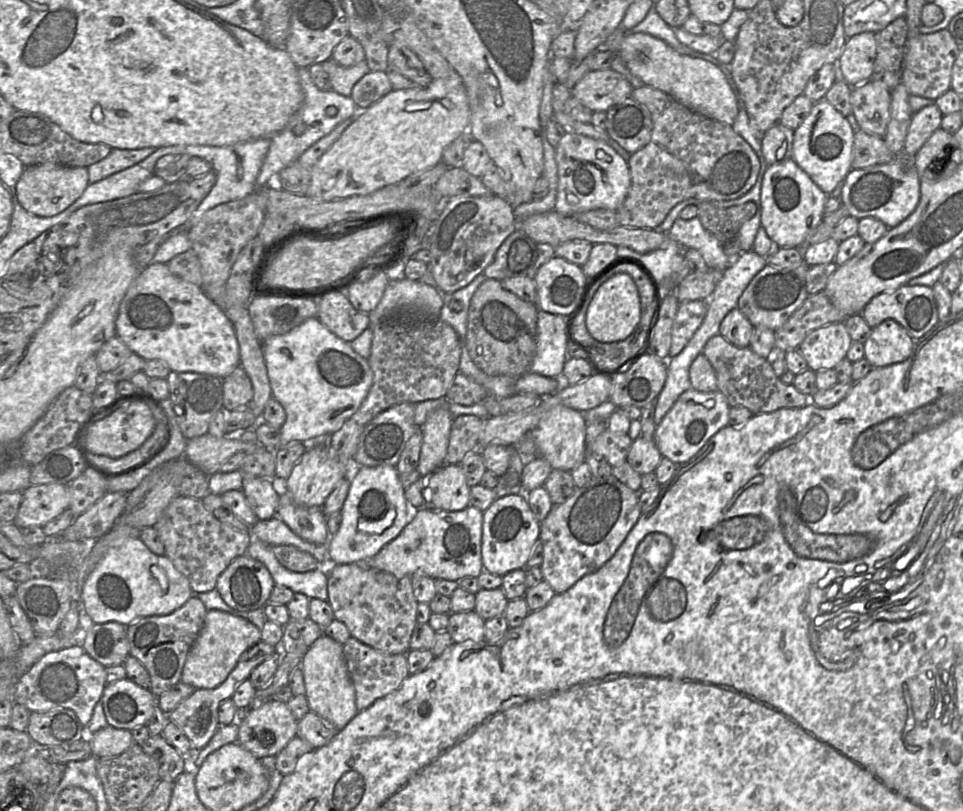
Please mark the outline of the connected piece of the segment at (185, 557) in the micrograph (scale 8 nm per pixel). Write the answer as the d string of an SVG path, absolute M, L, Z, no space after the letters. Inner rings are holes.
M177 496L163 511L154 525L165 547L165 555L174 566L184 574L190 582L193 591L209 592L216 588L220 574L238 556L244 555L250 544L250 533L241 532L220 522L203 505L201 499L189 496Z

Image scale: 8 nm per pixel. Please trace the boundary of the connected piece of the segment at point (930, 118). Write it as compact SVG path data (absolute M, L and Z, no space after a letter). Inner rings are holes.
M935 103L913 114L903 149L906 157L915 157L933 132L941 128L943 116Z

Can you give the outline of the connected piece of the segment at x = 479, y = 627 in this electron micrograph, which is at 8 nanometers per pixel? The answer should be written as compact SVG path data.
M473 610L449 614L447 632L454 644L485 641L485 621Z

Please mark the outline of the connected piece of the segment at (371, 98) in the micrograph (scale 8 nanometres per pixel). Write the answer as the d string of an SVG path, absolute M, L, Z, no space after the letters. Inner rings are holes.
M370 71L354 85L350 97L359 110L365 110L392 90L385 71Z

